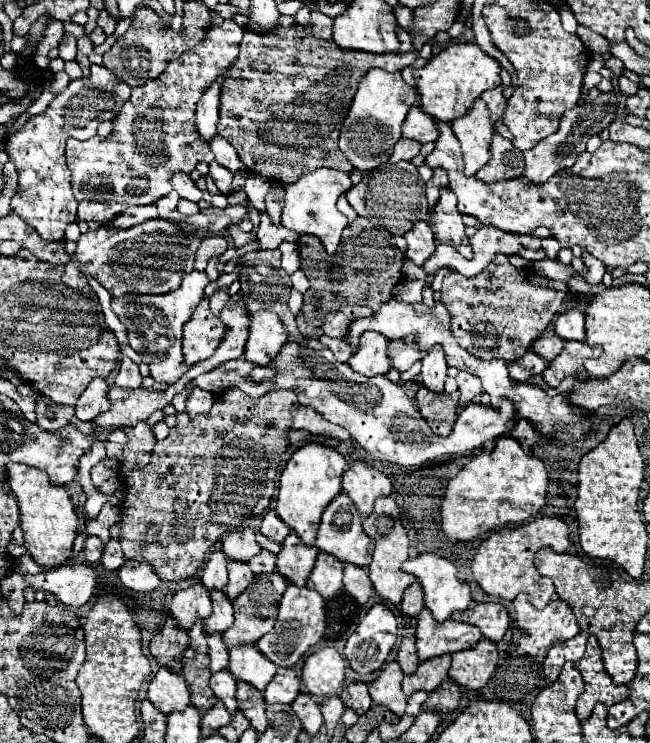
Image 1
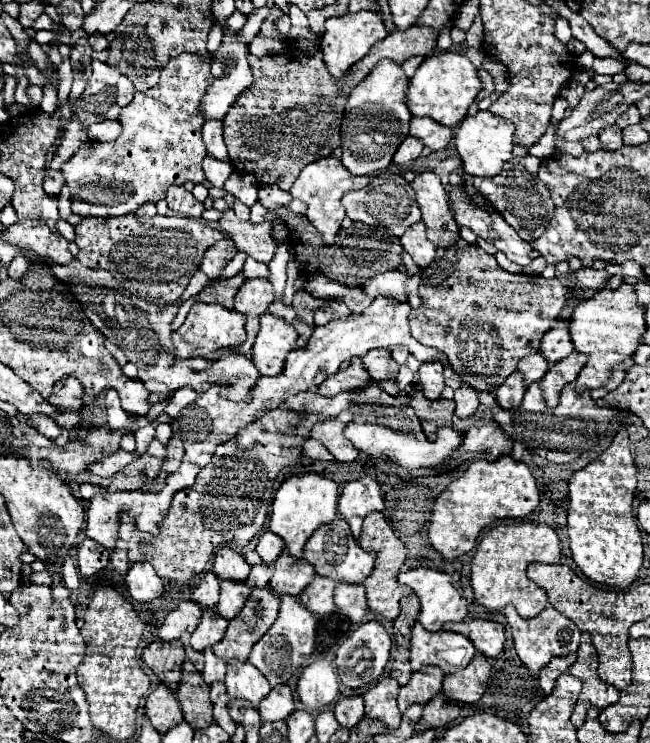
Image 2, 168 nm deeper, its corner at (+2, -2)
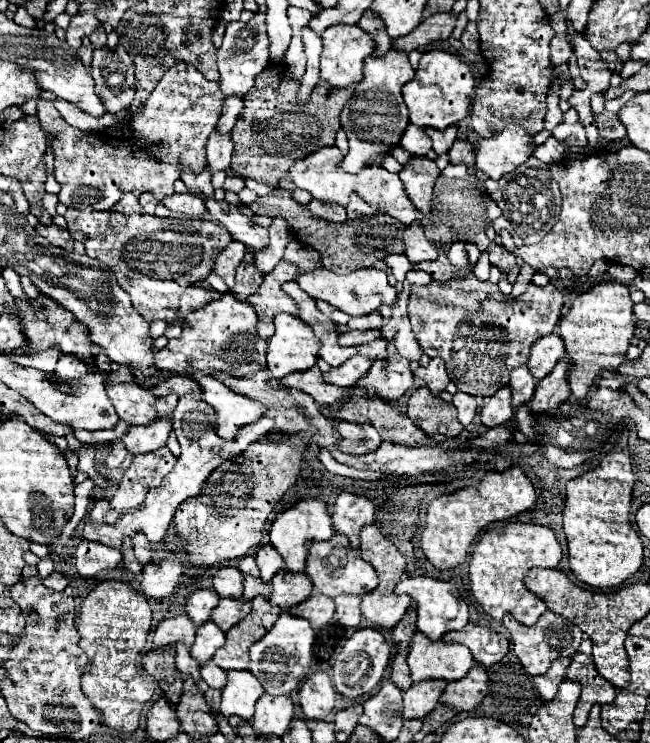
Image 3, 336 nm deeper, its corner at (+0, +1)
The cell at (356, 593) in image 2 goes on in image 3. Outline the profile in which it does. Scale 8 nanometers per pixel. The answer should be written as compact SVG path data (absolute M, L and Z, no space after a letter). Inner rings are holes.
M341 594L335 598L335 620L341 624L341 626L347 626L347 628L357 628L361 624L361 596L357 594Z

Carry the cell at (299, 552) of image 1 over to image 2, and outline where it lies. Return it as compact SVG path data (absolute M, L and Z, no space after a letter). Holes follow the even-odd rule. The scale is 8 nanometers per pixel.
M287 551L279 555L279 559L273 563L273 579L269 583L271 591L277 595L299 595L309 581L313 581L315 569L313 565L305 563L303 559L293 559Z

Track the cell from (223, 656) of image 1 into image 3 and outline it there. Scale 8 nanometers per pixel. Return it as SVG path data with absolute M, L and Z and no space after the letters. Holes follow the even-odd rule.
M209 660L203 668L201 668L201 676L203 676L203 680L211 686L211 688L223 688L225 686L225 670L219 670L219 666L213 662L213 660Z

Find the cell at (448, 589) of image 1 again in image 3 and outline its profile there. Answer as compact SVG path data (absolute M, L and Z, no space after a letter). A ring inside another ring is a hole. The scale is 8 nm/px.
M413 576L405 578L395 586L397 594L409 594L417 604L417 630L427 634L431 640L441 640L441 636L449 630L463 630L469 622L469 612L465 600L457 598L453 586L449 582L431 578L431 576Z

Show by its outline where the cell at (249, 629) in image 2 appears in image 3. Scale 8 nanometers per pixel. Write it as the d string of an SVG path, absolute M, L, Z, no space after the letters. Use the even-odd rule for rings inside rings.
M255 596L253 608L247 618L231 626L231 630L227 632L225 646L215 652L215 664L223 670L247 670L249 646L271 630L281 612L283 608L271 606L269 600L265 600L263 596Z

